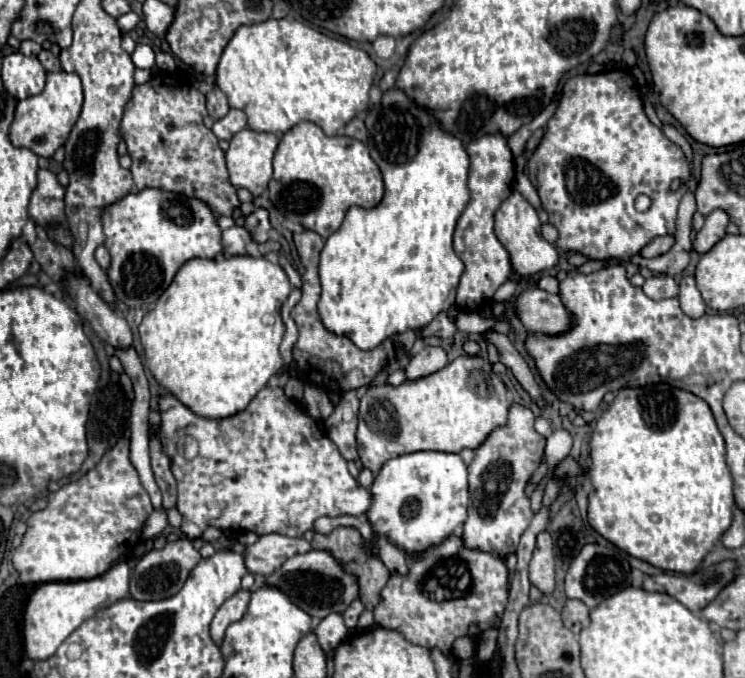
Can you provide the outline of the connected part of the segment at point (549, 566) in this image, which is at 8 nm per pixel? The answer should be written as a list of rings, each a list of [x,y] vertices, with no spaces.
[[[547,531],[539,533],[537,537],[537,547],[529,561],[529,581],[543,593],[553,593],[555,559],[553,559],[553,541]]]

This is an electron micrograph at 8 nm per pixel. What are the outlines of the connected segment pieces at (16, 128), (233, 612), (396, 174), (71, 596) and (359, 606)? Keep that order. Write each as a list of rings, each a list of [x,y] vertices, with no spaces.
[[[65,71],[47,73],[45,89],[39,95],[27,97],[17,103],[15,119],[9,129],[11,143],[15,147],[31,149],[39,157],[47,157],[47,159],[53,157],[55,149],[67,141],[69,131],[81,113],[81,105],[83,105],[83,89],[81,89],[79,75],[65,73]]]
[[[239,591],[235,593],[233,597],[229,597],[215,613],[213,621],[211,621],[211,639],[215,645],[221,645],[223,643],[223,637],[225,637],[225,629],[239,621],[243,615],[245,615],[245,609],[247,609],[247,603],[251,599],[251,591]]]
[[[397,87],[385,91],[381,103],[369,109],[365,127],[369,133],[367,149],[383,173],[385,195],[373,209],[353,205],[341,227],[325,241],[319,263],[323,287],[319,317],[329,331],[347,335],[359,349],[369,351],[395,333],[423,329],[441,311],[455,305],[455,293],[465,265],[453,251],[453,231],[469,203],[469,155],[463,141],[443,131],[429,111],[417,107],[415,101]]]
[[[117,561],[107,573],[85,579],[85,581],[55,581],[39,585],[25,609],[25,651],[31,661],[45,661],[57,647],[99,609],[111,607],[113,603],[129,597],[129,575],[131,569],[125,561]]]
[[[359,599],[354,600],[345,610],[343,619],[348,629],[354,628],[365,607]]]

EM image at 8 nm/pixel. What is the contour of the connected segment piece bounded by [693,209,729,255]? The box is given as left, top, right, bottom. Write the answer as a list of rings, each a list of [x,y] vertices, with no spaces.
[[[717,209],[711,215],[705,217],[705,225],[701,231],[697,231],[695,241],[693,241],[693,251],[695,253],[707,253],[719,239],[725,237],[725,227],[729,223],[729,217],[725,211]]]

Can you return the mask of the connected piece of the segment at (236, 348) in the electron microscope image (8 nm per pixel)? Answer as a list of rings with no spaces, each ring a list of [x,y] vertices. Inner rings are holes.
[[[237,255],[229,259],[185,261],[163,297],[159,297],[157,307],[149,311],[139,325],[145,363],[155,381],[201,417],[219,419],[243,411],[283,367],[283,359],[279,355],[279,343],[285,333],[281,305],[287,301],[289,293],[291,285],[285,271],[265,257]]]

